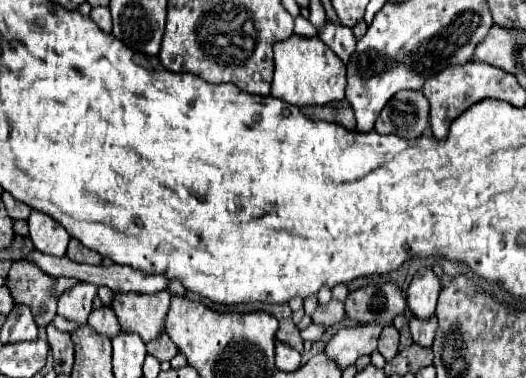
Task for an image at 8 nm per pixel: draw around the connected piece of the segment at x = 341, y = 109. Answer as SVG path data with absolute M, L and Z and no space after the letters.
M347 100L331 102L327 106L305 106L305 108L301 108L301 112L309 120L315 120L315 122L325 120L325 122L341 124L347 130L353 130L355 128L355 116L353 116L353 110L351 110L351 106L349 106Z

